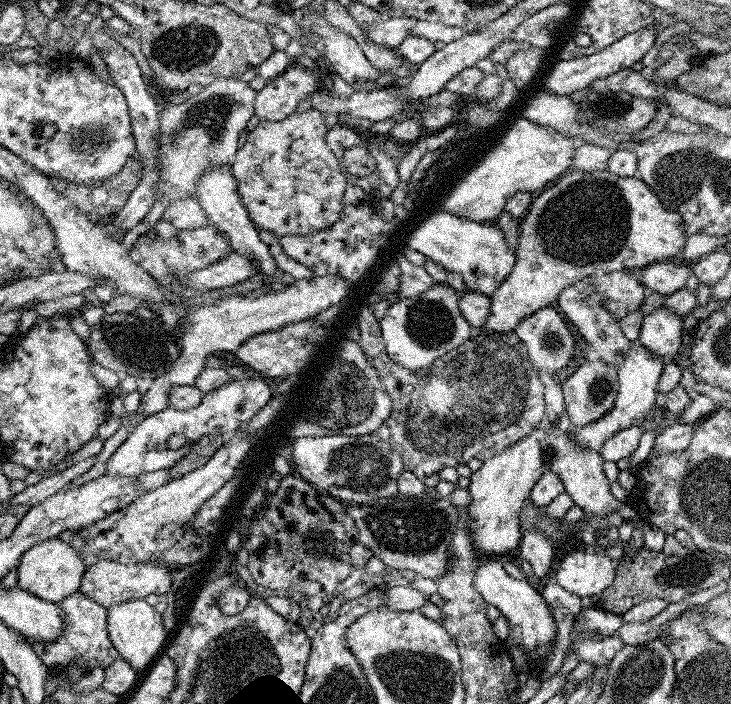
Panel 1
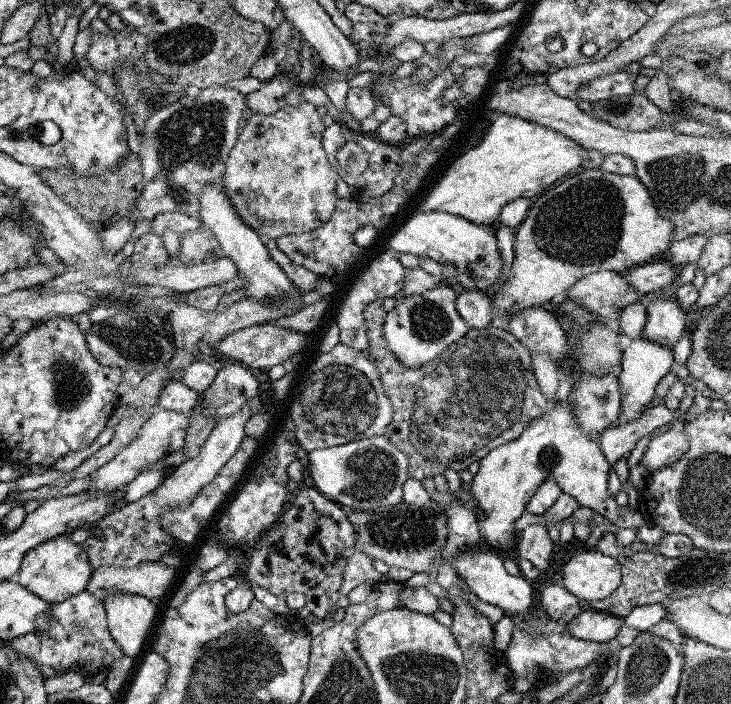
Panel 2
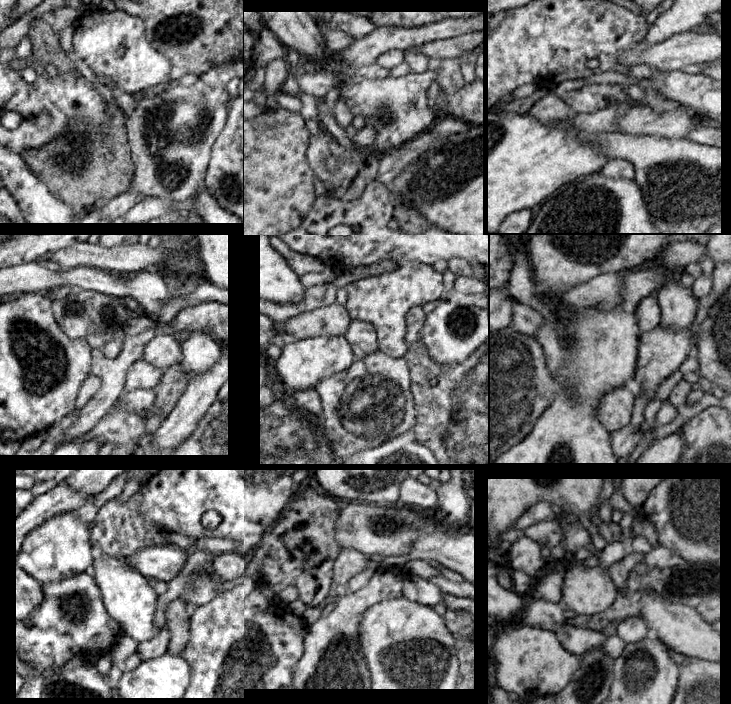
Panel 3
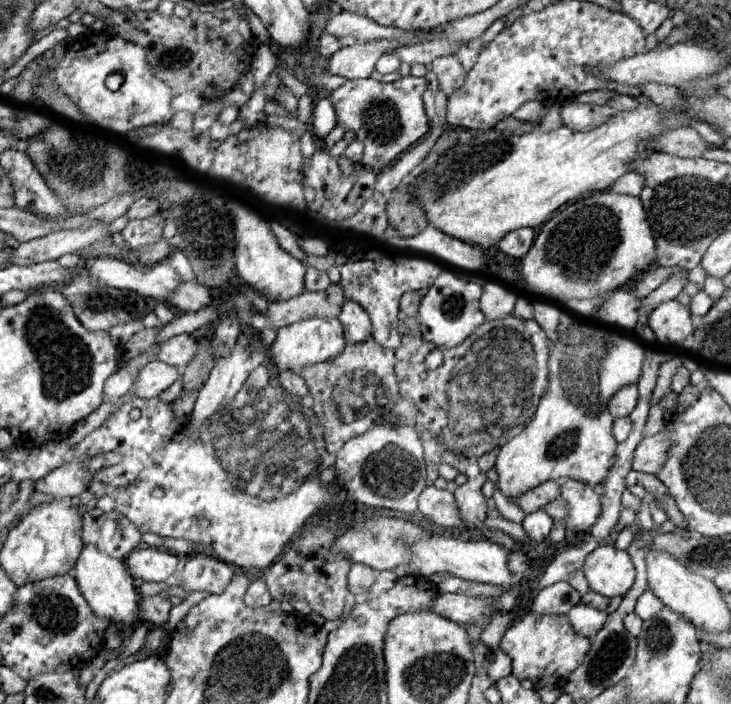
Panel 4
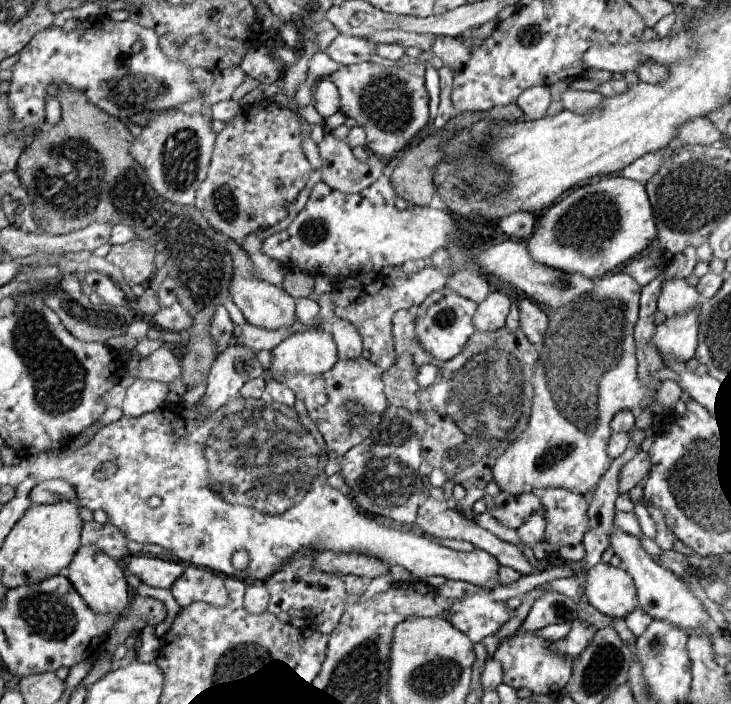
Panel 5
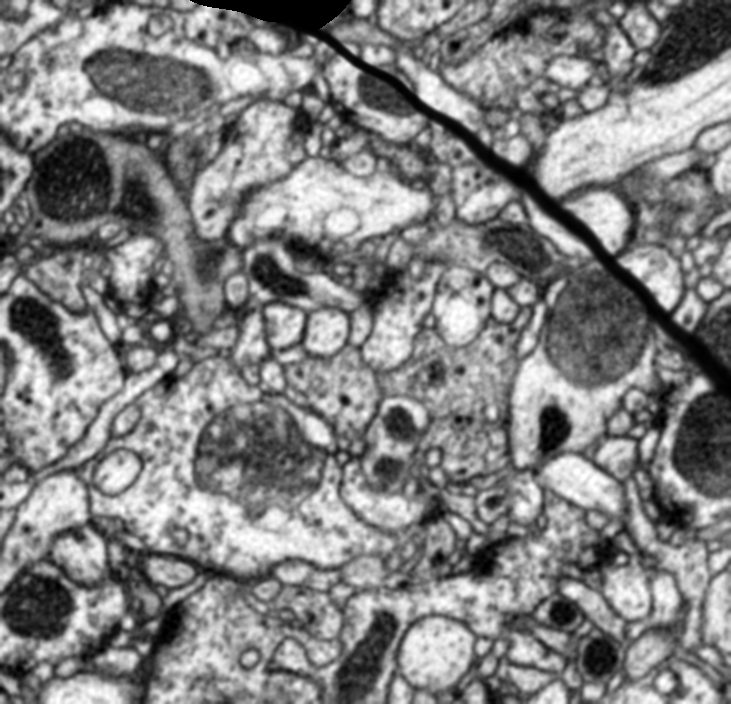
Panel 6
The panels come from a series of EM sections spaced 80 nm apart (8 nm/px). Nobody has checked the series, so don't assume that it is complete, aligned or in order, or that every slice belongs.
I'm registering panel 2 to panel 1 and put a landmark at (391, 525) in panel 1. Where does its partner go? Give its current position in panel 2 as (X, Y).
(393, 526)

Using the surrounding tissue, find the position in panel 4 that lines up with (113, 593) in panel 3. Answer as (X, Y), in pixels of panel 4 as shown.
(99, 597)

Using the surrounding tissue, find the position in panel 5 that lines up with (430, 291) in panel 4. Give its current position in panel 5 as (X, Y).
(423, 309)

